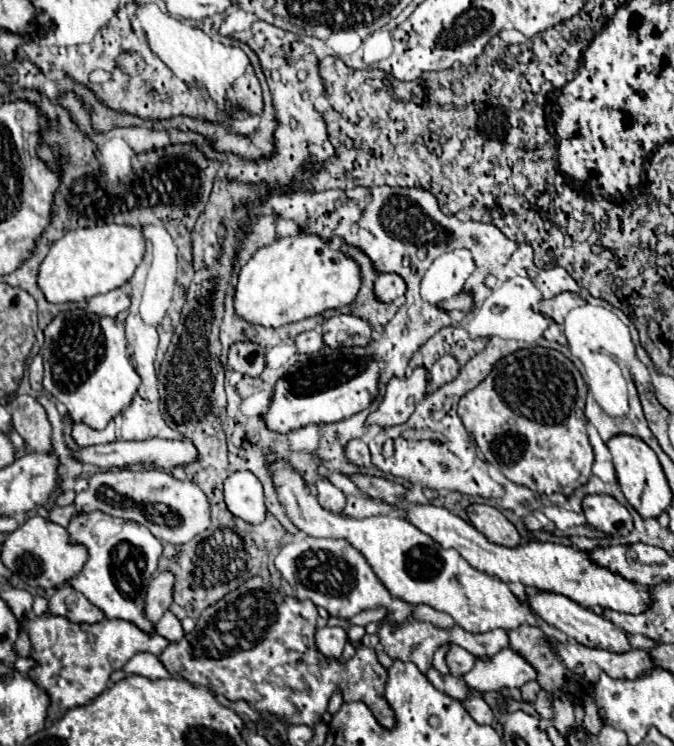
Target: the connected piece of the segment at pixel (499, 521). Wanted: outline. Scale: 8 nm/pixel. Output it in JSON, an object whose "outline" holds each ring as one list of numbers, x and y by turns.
{"outline":[[473,504,469,506,469,520,471,524,487,536,489,542,507,546,507,548,517,548,521,544,521,534,519,530,493,506,487,504]]}

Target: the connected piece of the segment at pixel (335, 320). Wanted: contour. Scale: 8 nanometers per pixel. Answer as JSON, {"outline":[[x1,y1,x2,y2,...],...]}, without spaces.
{"outline":[[339,314,323,322,323,340,329,348,367,346,371,332,369,322,355,314]]}

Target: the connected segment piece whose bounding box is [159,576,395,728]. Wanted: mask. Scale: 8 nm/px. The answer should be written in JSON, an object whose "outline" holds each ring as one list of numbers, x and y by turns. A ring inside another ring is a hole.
{"outline":[[253,576,243,582,237,590,223,596,213,606,207,606,201,616,197,618,197,626,193,632,183,634,179,642,169,644,159,660,167,668,169,674,181,676,191,684,205,686,229,700,245,700,253,704,257,712,269,712,279,718,283,724,305,724,315,728,315,724,327,712,329,698,335,690,341,690,345,702,365,702,377,722,385,728,395,726,395,712,385,698,385,684,387,684,387,670,377,660,377,652,373,648,357,648,355,656,349,660,339,658,325,658,317,644,315,644,315,630,317,630,317,608,305,610,305,602,285,596,283,592,275,590,271,582,263,580,261,576],[319,664,319,676,315,676,313,666]]}

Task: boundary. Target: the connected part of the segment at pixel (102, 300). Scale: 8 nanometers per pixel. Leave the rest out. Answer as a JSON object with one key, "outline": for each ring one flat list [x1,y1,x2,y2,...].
{"outline":[[123,288,111,290,107,294,97,294,87,302,89,312,95,312,97,316,111,316,111,318,127,310,129,306,131,306,131,298]]}

